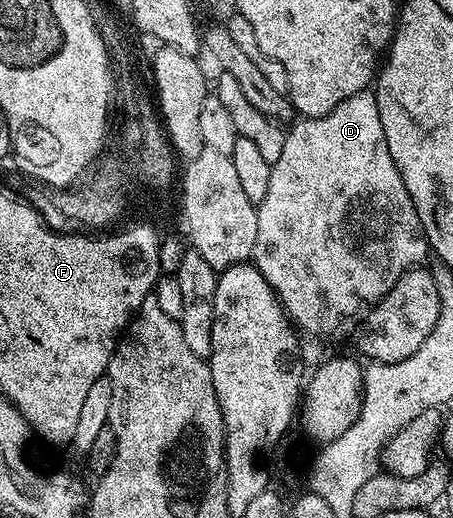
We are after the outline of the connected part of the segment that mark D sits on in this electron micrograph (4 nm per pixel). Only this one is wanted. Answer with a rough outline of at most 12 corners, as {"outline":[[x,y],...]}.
{"outline":[[374,91],[286,129],[253,263],[331,336],[429,256]]}

